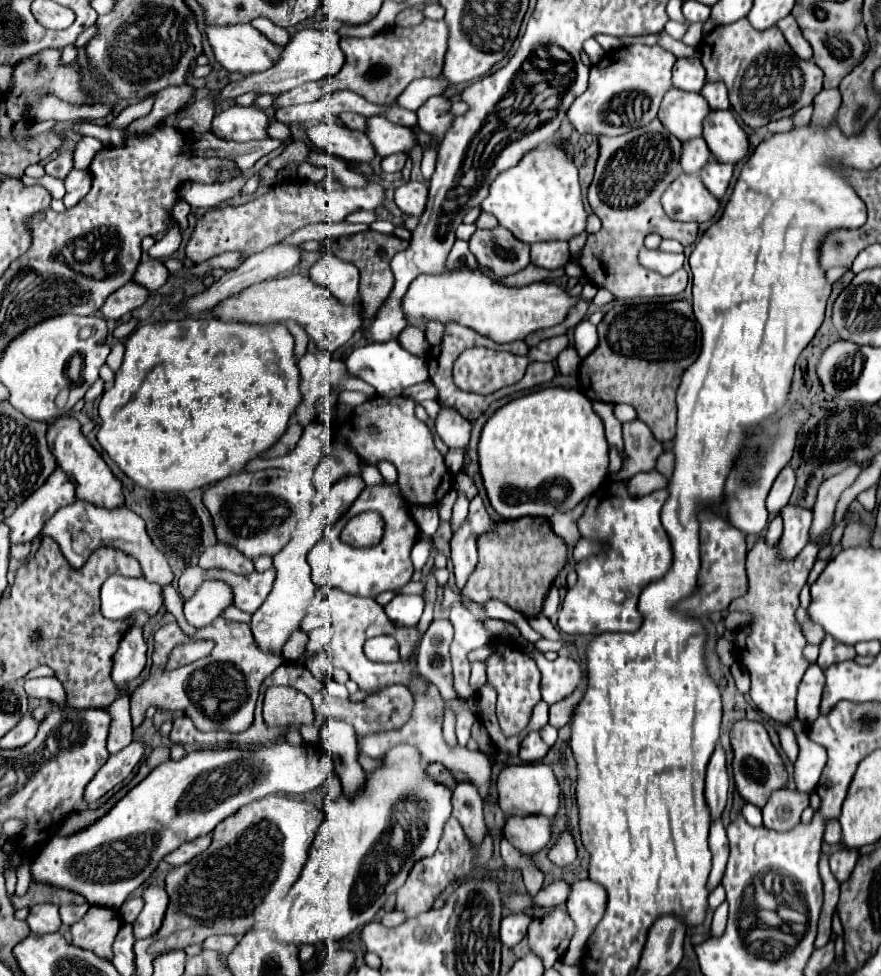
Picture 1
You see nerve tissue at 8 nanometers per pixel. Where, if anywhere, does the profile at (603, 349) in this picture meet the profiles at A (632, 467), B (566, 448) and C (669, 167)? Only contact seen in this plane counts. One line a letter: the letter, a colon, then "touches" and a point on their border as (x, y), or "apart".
A: touches (650, 430)
B: touches (583, 394)
C: touches (672, 297)

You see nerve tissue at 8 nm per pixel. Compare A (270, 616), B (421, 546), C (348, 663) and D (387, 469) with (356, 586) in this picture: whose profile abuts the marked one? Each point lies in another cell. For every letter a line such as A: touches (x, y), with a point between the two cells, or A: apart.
A: touches (323, 534)
B: touches (410, 553)
C: touches (351, 594)
D: touches (391, 484)

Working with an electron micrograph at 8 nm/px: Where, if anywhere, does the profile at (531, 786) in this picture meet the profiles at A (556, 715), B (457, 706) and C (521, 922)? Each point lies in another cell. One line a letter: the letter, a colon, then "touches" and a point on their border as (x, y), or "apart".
A: apart
B: apart
C: apart

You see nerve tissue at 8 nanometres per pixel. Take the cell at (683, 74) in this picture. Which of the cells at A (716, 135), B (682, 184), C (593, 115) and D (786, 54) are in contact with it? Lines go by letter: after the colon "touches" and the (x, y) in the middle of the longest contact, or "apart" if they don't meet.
A: apart
B: apart
C: touches (671, 73)
D: touches (703, 67)

